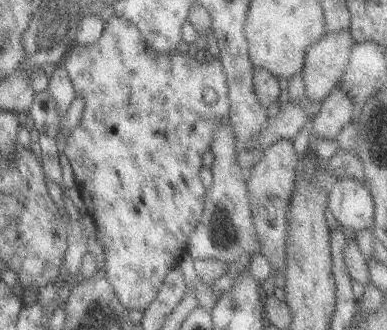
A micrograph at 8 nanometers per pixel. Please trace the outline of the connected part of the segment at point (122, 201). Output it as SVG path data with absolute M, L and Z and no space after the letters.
M112 16L103 22L103 30L99 39L89 46L72 45L65 53L64 60L59 64L65 72L66 77L72 83L75 97L80 97L84 107L78 123L72 127L65 139L63 153L68 159L72 175L74 177L74 197L86 215L90 216L99 235L99 243L103 246L104 267L102 271L105 278L112 286L114 295L120 305L127 310L142 311L160 288L166 272L179 263L183 251L187 247L188 236L194 230L194 226L200 222L202 215L205 188L198 178L198 170L202 166L201 155L209 151L210 139L214 129L220 125L220 121L227 119L228 99L226 97L227 87L218 59L212 62L198 63L187 54L173 52L169 55L159 55L151 51L143 41L140 31L132 23L122 18Z

